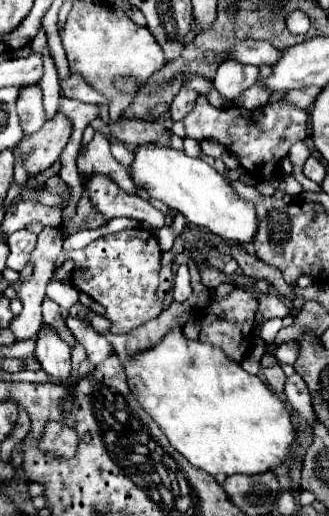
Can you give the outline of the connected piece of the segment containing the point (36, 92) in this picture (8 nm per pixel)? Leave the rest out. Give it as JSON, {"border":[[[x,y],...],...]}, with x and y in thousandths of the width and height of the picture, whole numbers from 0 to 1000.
{"border":[[[73,167],[73,174],[61,174],[49,217],[61,225],[61,244],[79,264],[128,248],[128,240],[140,236],[140,221],[128,209],[128,178],[116,167]]]}

